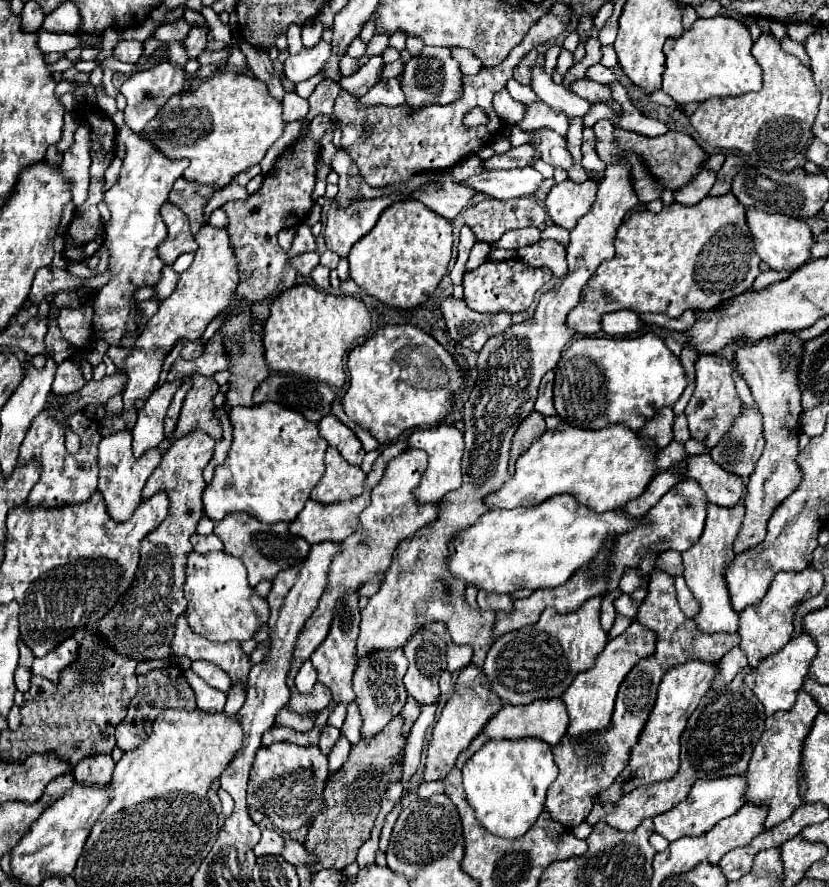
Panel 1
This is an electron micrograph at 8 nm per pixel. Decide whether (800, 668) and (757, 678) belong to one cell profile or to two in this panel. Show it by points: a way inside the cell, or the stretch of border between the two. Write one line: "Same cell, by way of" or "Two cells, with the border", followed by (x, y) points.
Same cell, by way of (779, 675)

